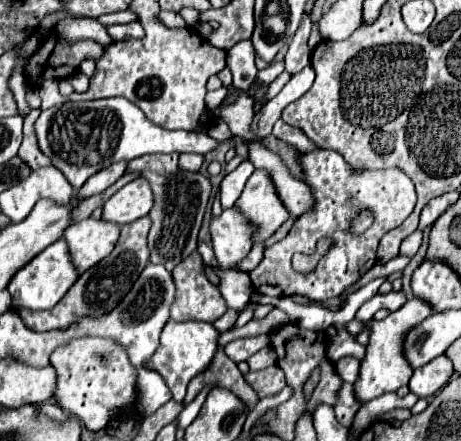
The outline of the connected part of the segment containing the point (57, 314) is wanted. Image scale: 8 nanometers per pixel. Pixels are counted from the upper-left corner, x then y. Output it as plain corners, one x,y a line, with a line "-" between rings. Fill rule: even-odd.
143,217
129,225
121,227
121,237
117,241
117,247
109,257
87,269
79,275
75,285
67,291
67,295
47,311
29,311
29,309
17,309
17,315
23,319
27,329
33,331
51,331
51,329
69,329
71,325
79,323
83,317
103,317
105,313
111,313
121,299
129,293
133,281
139,277
139,273
145,269
149,261
149,249
147,249
147,233
151,227
151,219

